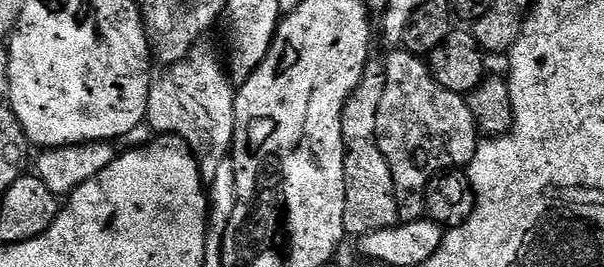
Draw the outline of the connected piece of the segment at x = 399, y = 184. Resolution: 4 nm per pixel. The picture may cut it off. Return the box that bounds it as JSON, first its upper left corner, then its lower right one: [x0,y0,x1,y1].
[376,50,478,206]

